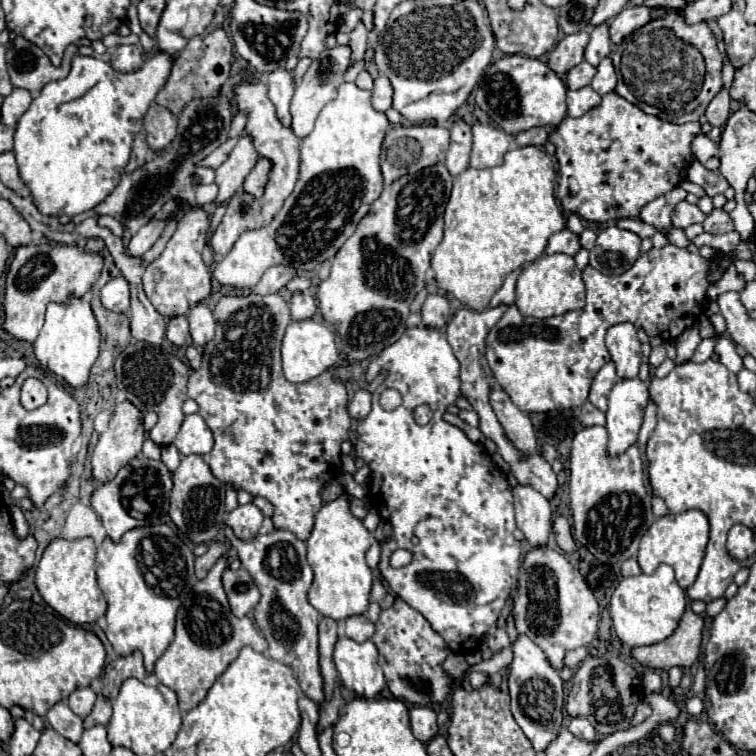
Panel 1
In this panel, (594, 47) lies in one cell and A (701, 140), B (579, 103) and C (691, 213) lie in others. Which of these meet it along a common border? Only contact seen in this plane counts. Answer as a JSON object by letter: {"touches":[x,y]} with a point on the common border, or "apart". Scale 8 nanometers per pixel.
{"A":"apart","B":"apart","C":"apart"}

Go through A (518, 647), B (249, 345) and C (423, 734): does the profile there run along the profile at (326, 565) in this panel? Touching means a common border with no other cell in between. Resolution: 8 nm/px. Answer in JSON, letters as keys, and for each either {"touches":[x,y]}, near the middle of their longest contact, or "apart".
{"A":"apart","B":{"touches":[314,521]},"C":"apart"}

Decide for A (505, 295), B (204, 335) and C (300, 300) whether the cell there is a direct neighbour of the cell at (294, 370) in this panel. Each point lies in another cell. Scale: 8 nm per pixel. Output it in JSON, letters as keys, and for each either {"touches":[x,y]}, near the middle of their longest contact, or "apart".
{"A":"apart","B":"apart","C":{"touches":[301,319]}}

